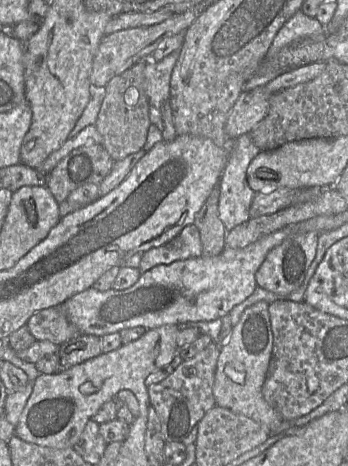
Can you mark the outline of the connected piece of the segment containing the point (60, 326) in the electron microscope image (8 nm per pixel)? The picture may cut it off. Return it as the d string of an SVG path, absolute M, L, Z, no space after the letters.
M59 306L43 309L33 314L26 326L37 341L50 341L61 345L79 335Z

